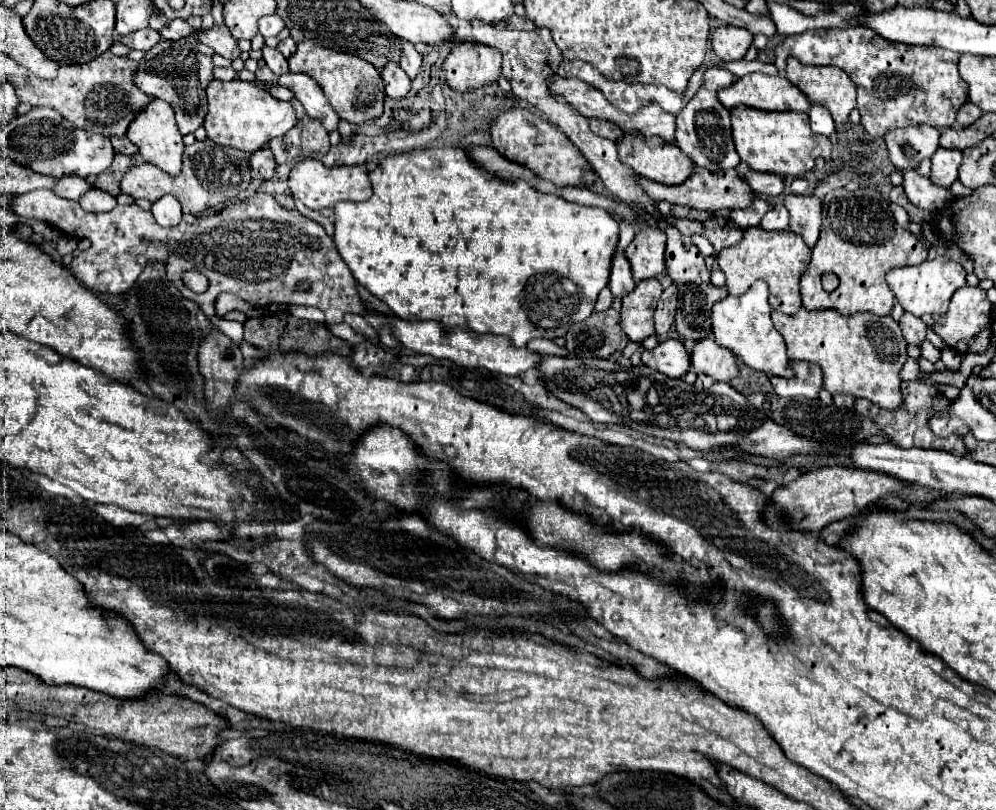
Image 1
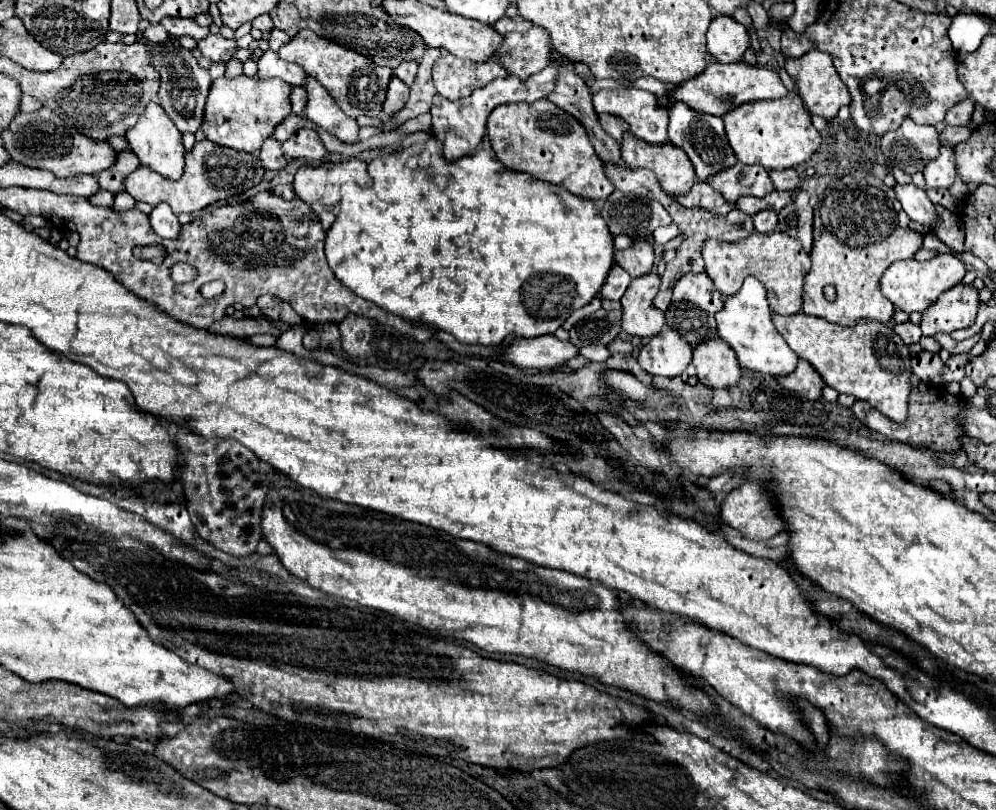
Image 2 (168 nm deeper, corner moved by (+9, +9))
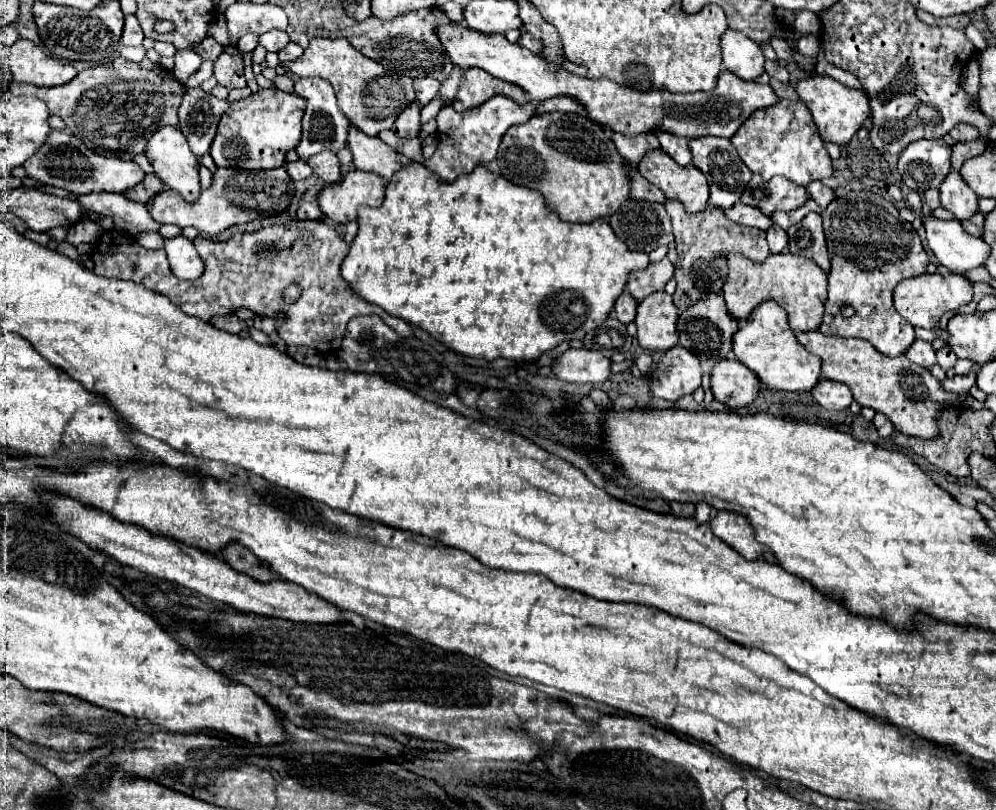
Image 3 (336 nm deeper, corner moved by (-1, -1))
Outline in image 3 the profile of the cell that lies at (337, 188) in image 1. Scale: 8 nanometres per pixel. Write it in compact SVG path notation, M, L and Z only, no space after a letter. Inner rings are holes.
M349 171L339 185L323 187L319 207L327 219L335 223L357 221L357 207L379 207L385 197L385 181L367 171Z

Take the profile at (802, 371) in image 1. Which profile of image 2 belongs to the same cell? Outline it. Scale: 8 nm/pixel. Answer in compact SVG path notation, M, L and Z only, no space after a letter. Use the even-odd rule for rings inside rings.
M799 359L797 363L797 369L793 373L789 373L787 377L781 377L779 379L779 385L783 389L789 389L789 391L795 391L799 393L801 397L809 399L809 401L815 401L821 397L821 389L825 387L821 375L813 369L813 365L805 359Z

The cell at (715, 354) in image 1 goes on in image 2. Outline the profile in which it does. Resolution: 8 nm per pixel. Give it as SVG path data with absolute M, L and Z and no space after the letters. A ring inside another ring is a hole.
M719 337L701 341L693 349L693 365L699 381L711 389L731 387L741 377L741 367L733 349Z

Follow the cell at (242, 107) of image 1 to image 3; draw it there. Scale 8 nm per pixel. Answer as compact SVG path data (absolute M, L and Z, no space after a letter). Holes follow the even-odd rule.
M261 89L247 99L233 101L221 117L209 155L213 157L217 167L235 167L251 171L283 167L285 155L299 145L305 105L307 101L303 101L303 97L279 89Z

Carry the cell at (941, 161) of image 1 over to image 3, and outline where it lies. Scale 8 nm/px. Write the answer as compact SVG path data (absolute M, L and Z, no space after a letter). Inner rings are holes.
M951 171L941 183L939 191L941 191L941 207L951 211L955 219L967 221L979 211L977 205L979 197L975 195L975 191L969 189L969 185L965 185L959 171Z

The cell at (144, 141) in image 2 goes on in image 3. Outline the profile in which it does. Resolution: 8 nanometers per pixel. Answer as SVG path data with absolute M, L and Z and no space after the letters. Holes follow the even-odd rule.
M161 127L147 143L147 159L155 169L155 175L165 183L165 187L179 191L185 201L195 201L201 191L199 183L199 159L191 153L185 135L177 127Z

